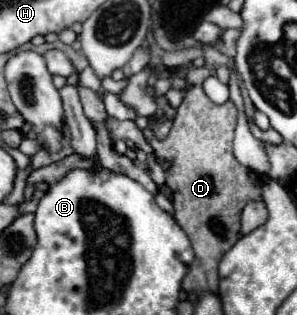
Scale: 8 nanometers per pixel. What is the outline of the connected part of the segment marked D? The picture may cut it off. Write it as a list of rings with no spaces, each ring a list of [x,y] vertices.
[[[195,85],[189,87],[177,115],[173,119],[173,129],[165,139],[155,139],[153,131],[149,127],[143,129],[147,133],[147,141],[153,145],[157,155],[161,159],[173,161],[171,169],[167,169],[167,187],[173,191],[173,207],[175,207],[175,221],[181,225],[181,229],[187,233],[191,239],[191,245],[195,249],[195,261],[189,267],[189,273],[183,279],[183,289],[185,291],[195,291],[195,293],[205,293],[213,291],[217,293],[219,289],[219,277],[217,277],[217,265],[223,253],[227,253],[235,241],[239,239],[239,217],[241,209],[245,207],[247,201],[251,199],[261,199],[261,189],[255,183],[255,179],[249,175],[249,171],[235,159],[231,141],[233,141],[233,131],[237,123],[237,109],[233,101],[227,101],[223,105],[215,105],[203,91],[203,87]]]

